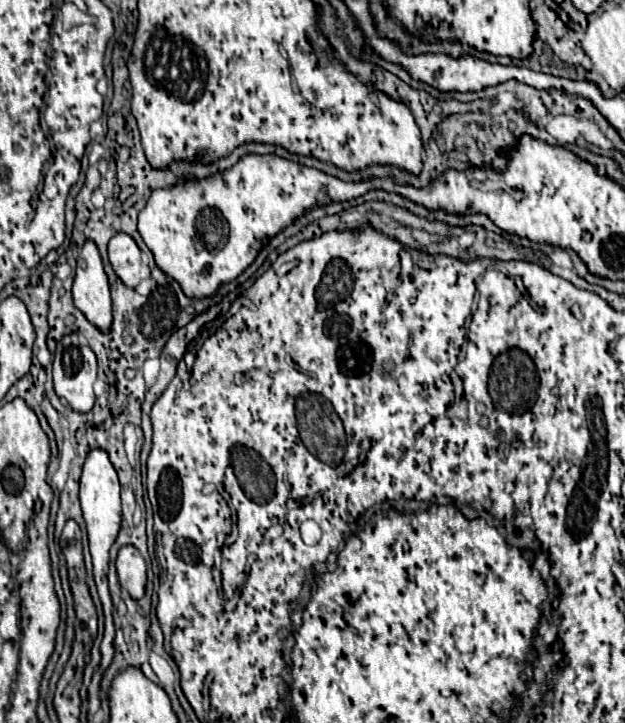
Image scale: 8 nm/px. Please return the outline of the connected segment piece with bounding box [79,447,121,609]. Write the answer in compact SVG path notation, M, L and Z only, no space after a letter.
M91 449L87 453L85 465L83 465L83 475L81 475L81 489L79 489L79 499L81 499L81 509L83 517L87 523L87 535L89 535L89 549L93 557L93 577L95 585L99 591L99 599L103 605L109 605L113 609L109 589L107 589L107 565L109 565L109 549L113 541L117 539L119 527L121 527L121 497L119 497L121 485L117 471L113 463L109 461L107 451L103 449Z

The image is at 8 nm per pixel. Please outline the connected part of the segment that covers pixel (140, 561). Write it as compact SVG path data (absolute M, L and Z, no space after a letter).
M125 545L117 553L117 575L119 583L131 593L133 599L141 599L145 593L145 559L135 545Z

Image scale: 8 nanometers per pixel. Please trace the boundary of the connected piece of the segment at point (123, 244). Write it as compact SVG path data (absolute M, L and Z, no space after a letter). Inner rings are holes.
M117 233L109 241L109 263L119 279L129 285L137 287L143 279L151 275L149 267L141 261L141 249L135 239L127 233Z

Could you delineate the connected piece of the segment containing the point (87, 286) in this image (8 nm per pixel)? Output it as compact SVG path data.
M87 239L77 261L77 273L73 281L75 307L99 329L111 325L111 295L109 281L103 269L103 259L95 241Z

